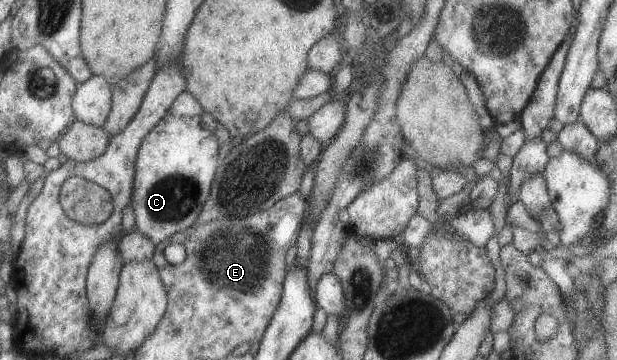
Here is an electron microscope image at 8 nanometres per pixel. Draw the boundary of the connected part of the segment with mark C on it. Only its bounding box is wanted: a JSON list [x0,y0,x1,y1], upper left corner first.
[129,90,218,246]

